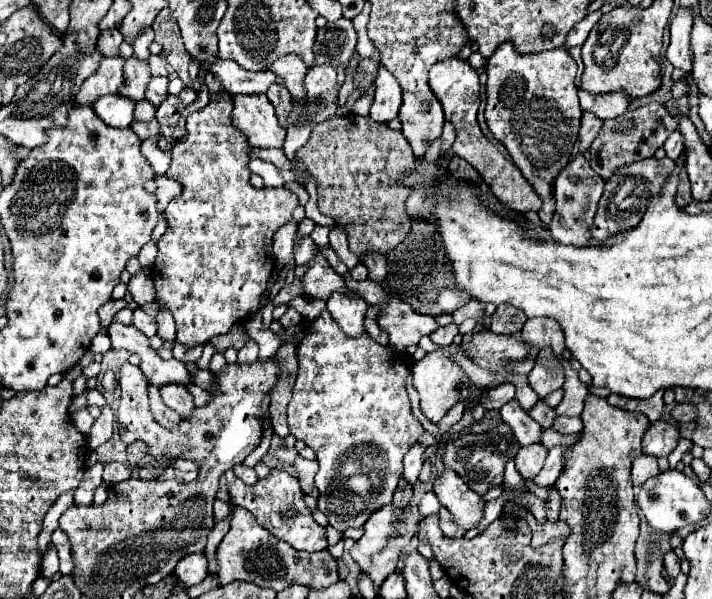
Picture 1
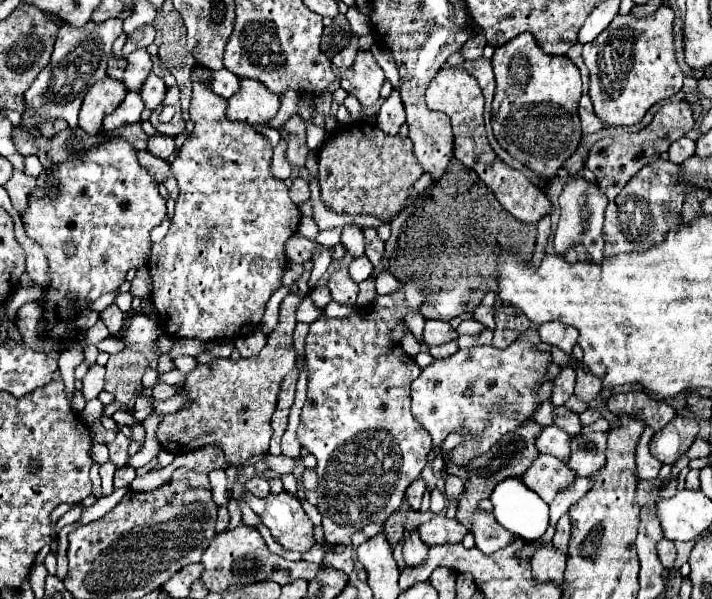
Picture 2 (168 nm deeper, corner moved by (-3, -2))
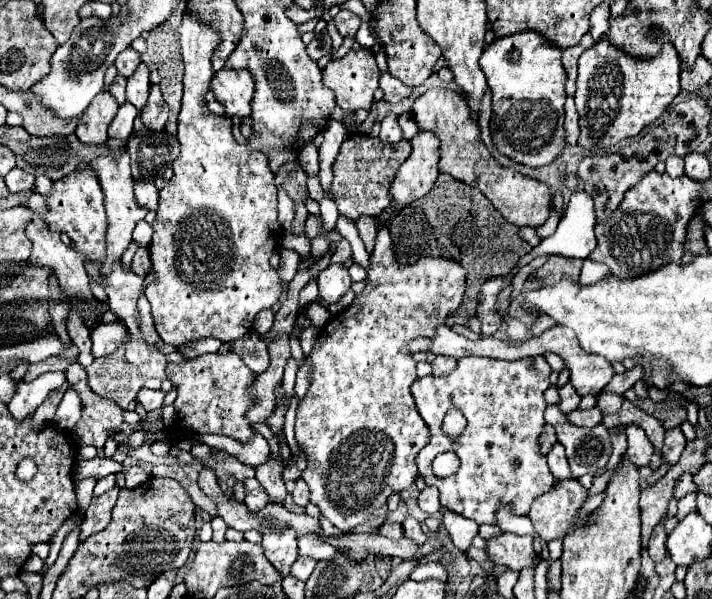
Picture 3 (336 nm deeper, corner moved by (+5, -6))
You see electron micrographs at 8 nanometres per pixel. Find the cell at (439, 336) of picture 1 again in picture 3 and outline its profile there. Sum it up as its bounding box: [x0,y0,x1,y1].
[431,356,457,376]

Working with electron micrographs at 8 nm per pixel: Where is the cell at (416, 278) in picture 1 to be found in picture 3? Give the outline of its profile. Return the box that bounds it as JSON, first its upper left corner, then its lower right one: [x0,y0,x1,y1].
[389,174,531,324]

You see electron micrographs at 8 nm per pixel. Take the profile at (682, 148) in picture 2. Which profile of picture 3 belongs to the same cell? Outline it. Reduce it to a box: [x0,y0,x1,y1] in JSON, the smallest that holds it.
[665,156,683,178]

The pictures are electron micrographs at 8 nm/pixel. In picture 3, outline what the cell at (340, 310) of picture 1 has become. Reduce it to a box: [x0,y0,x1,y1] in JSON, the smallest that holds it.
[317,264,351,304]

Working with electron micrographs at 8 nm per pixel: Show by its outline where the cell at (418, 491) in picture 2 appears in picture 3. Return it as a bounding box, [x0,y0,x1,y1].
[403,516,427,544]

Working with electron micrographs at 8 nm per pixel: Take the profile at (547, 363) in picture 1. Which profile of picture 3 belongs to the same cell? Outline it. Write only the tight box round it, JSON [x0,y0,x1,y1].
[559,382,581,414]

